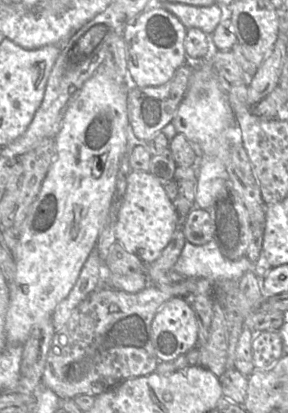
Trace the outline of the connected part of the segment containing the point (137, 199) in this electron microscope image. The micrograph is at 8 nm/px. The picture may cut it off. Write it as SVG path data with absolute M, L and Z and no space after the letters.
M130 170L126 177L125 197L118 213L117 241L148 266L160 257L176 229L176 212L164 186L150 172Z

